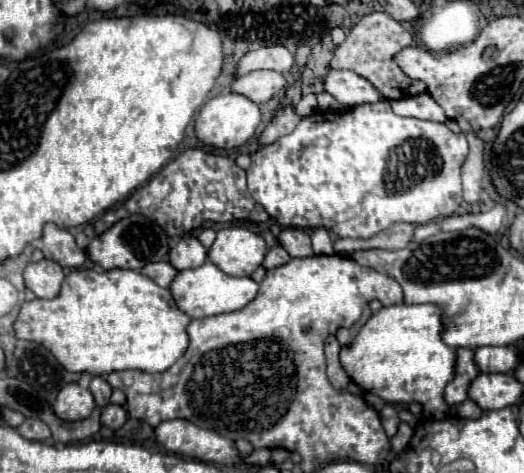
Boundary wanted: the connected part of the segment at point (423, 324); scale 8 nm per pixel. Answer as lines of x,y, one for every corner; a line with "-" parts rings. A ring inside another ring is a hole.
433,303
425,305
391,305
383,307
379,313
371,315
371,319
361,327
353,345
341,349
341,365
347,375
369,393
379,395
385,403
419,403
425,409
427,419
445,419
451,407
445,403
445,387
455,377
457,355
455,349
447,347
441,339
447,321
443,317
443,309

